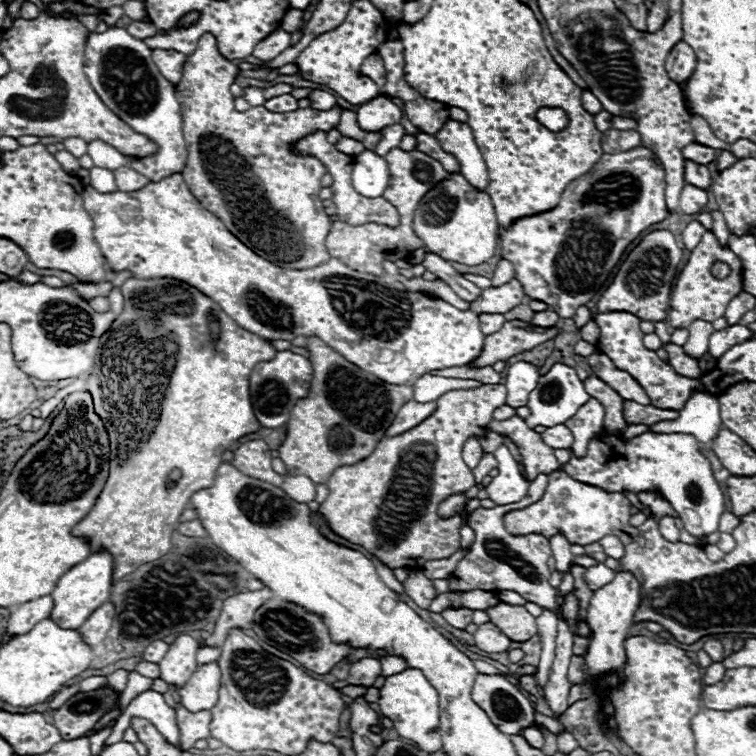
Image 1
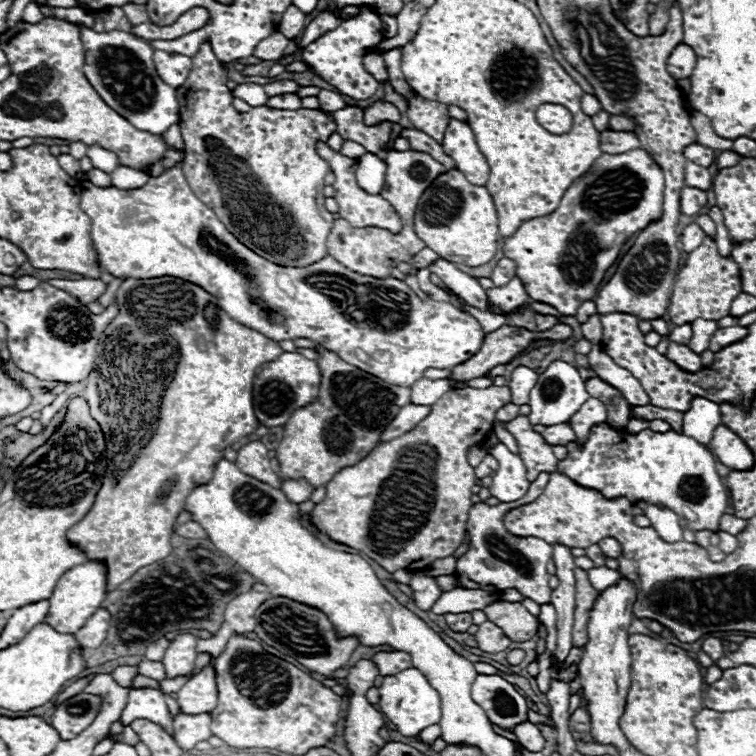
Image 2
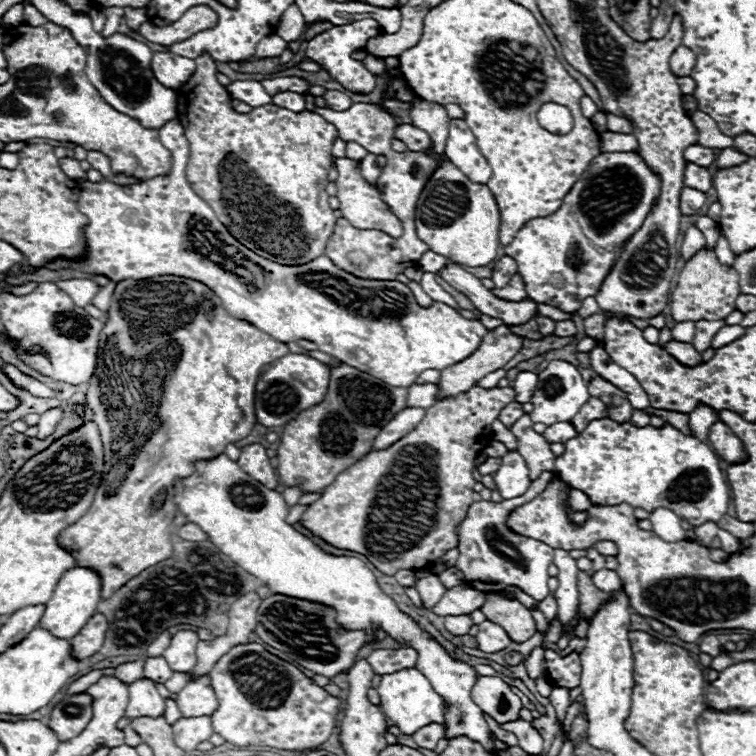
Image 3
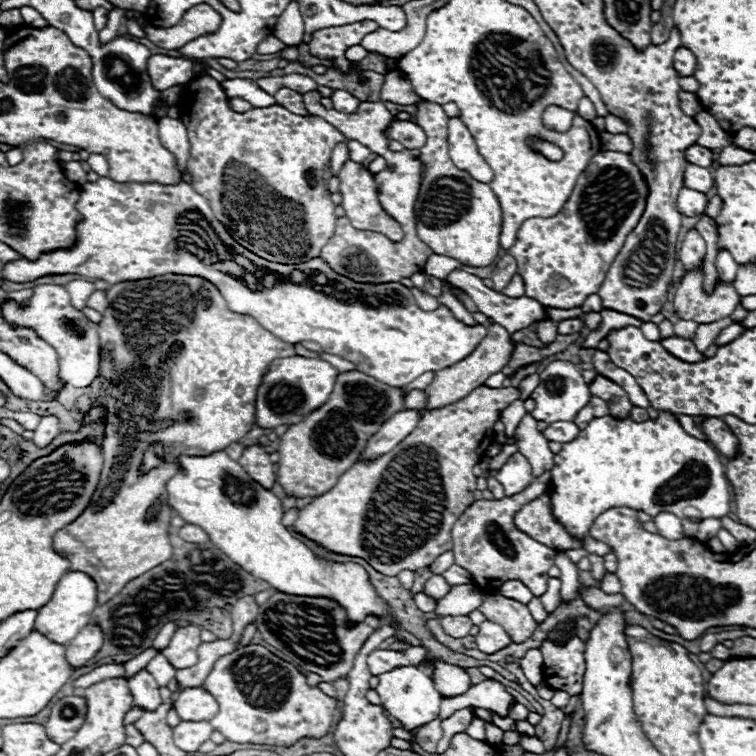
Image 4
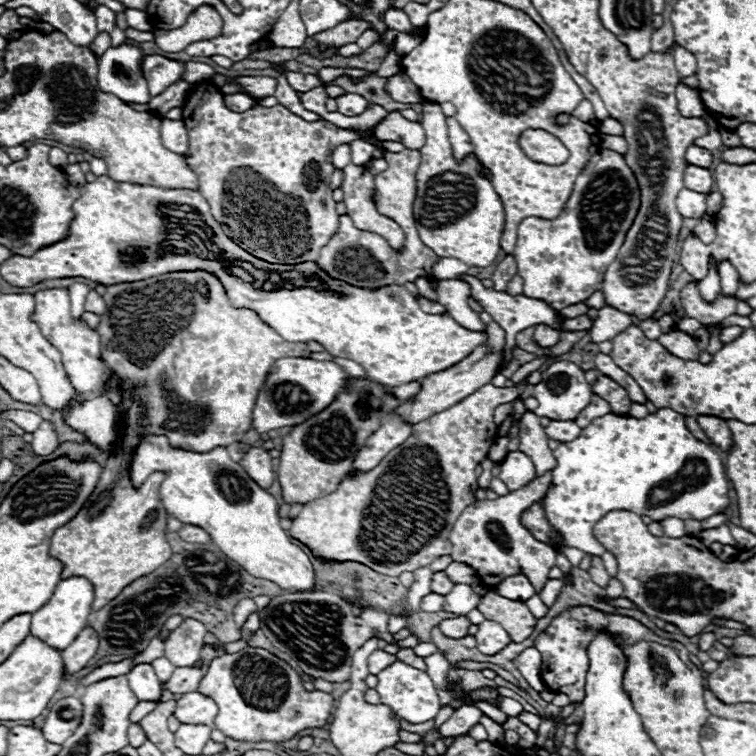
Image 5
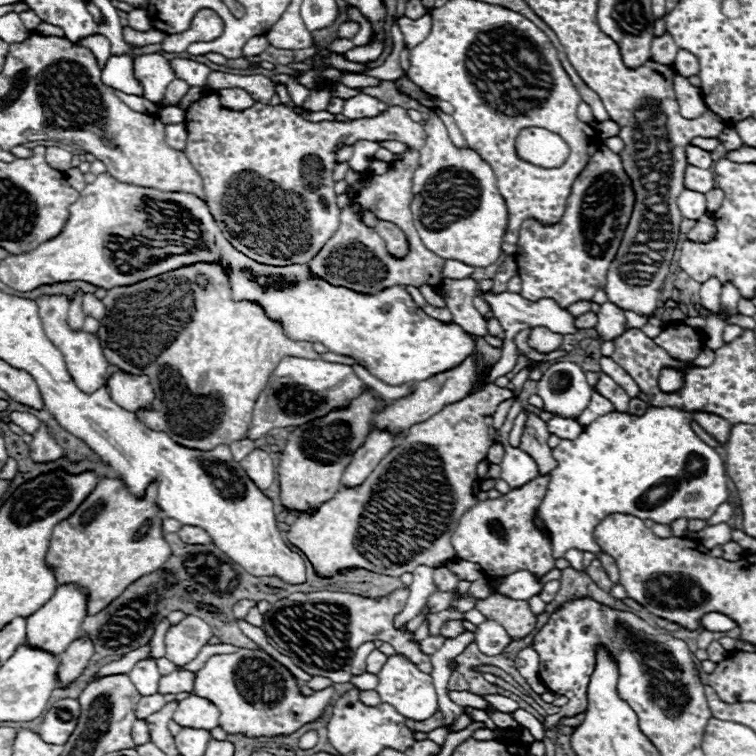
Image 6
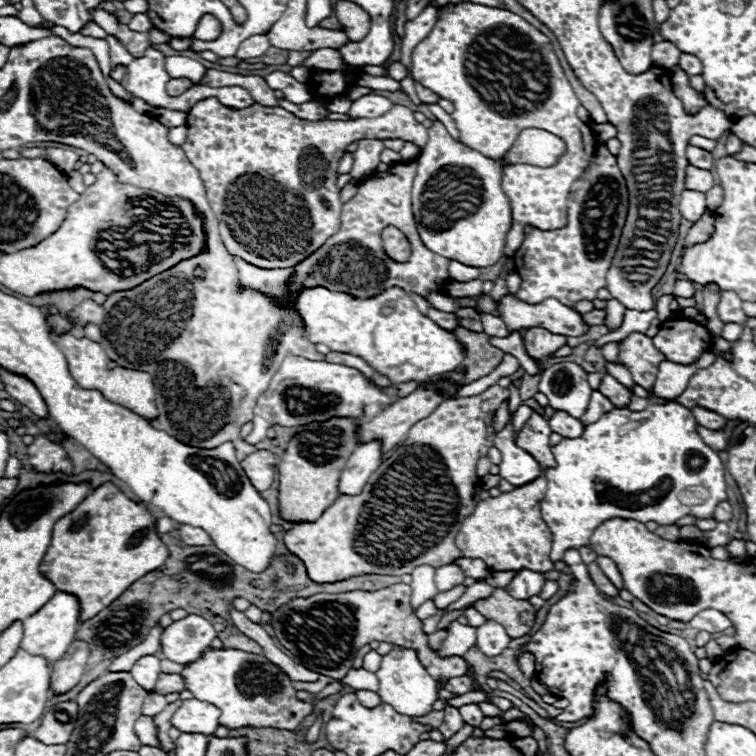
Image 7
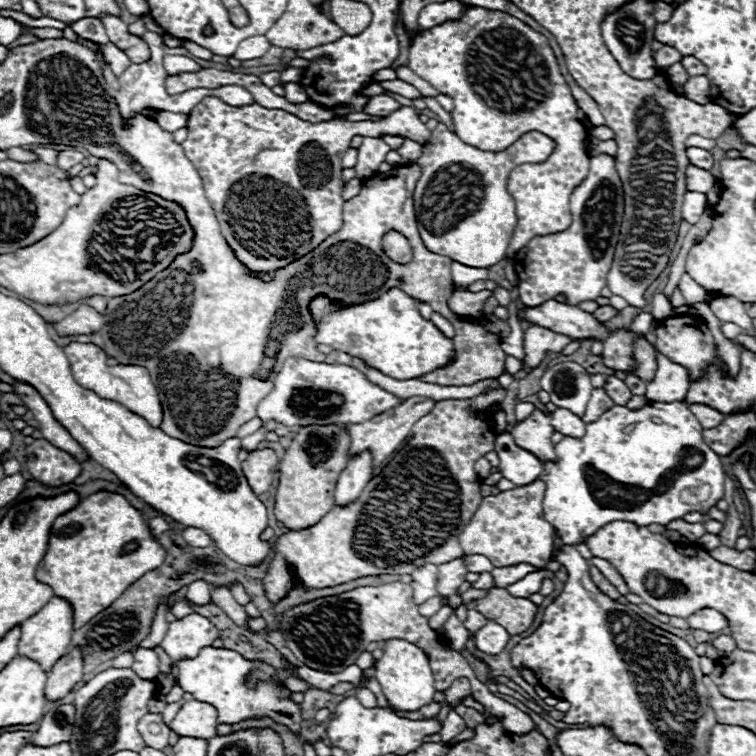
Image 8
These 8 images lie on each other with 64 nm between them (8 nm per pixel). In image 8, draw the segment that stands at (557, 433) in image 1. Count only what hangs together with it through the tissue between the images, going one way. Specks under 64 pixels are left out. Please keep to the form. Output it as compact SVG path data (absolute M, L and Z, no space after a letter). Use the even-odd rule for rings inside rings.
M558 408L556 412L550 414L550 424L554 426L556 432L560 432L564 436L572 436L572 438L584 436L584 428L586 428L582 418L578 418L576 414L572 414L564 408Z

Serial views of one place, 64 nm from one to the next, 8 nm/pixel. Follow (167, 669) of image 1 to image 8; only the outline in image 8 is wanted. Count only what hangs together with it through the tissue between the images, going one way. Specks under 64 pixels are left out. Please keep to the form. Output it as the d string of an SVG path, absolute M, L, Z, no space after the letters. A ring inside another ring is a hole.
M192 612L190 616L180 618L168 626L160 646L174 662L180 662L184 658L198 656L198 652L206 646L212 646L216 638L218 630L214 624L208 618Z

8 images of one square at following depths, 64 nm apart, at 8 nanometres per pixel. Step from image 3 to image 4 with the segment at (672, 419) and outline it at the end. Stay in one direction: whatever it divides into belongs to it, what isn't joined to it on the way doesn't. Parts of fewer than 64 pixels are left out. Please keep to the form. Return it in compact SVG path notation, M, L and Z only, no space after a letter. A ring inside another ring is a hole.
M678 414L676 416L676 420L682 424L682 428L686 428L686 432L690 432L690 436L696 436L696 438L702 438L702 440L706 440L706 436L704 436L704 432L694 424L694 418L692 416L686 416L686 414Z

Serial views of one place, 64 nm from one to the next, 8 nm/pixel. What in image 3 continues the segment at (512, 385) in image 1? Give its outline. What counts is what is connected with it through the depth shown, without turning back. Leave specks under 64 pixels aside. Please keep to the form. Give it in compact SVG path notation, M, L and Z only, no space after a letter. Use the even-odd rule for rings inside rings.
M522 370L522 372L516 376L514 386L512 386L512 388L514 388L514 392L516 392L516 402L520 402L520 404L530 402L530 398L532 398L532 392L534 392L536 384L538 384L538 374Z

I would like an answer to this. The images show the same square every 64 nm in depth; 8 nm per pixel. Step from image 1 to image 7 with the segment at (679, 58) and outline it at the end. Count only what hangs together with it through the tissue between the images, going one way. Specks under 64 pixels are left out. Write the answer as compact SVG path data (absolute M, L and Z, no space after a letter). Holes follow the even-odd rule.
M682 52L682 54L680 54L678 66L680 66L688 76L696 76L696 74L700 74L700 72L702 72L702 62L700 62L696 56L686 54L686 52Z

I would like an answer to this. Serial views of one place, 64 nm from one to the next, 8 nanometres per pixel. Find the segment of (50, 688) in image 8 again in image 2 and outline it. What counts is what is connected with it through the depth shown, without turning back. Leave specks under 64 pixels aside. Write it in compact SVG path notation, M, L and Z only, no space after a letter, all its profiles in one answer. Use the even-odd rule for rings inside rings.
M98 608L98 612L94 612L94 616L90 616L90 620L84 624L84 628L80 628L76 632L76 640L78 640L80 648L82 650L98 648L104 642L108 628L110 628L110 612L106 612L106 608Z

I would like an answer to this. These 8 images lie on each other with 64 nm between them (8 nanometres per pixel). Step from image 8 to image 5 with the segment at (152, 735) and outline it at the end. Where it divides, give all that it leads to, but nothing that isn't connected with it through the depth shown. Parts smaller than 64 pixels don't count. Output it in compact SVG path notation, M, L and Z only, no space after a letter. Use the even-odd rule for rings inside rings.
M132 724L128 728L128 736L130 736L130 746L134 746L134 748L138 748L138 746L142 746L146 742L146 734L138 724Z

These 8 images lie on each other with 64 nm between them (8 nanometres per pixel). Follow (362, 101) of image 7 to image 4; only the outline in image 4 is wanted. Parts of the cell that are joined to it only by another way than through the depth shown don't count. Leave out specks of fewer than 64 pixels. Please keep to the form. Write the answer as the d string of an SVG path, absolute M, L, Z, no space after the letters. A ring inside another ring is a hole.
M334 90L330 100L332 100L332 106L338 108L338 112L354 112L360 104L358 98L354 98L352 94L348 94L344 90Z

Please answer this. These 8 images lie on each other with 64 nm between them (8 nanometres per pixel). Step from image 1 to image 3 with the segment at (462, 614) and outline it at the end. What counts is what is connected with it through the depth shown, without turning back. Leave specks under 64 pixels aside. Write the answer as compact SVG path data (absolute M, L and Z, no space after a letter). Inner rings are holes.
M448 615L444 618L444 626L448 632L452 632L454 636L462 636L462 634L468 634L470 626L472 626L472 618L470 615L452 616Z

